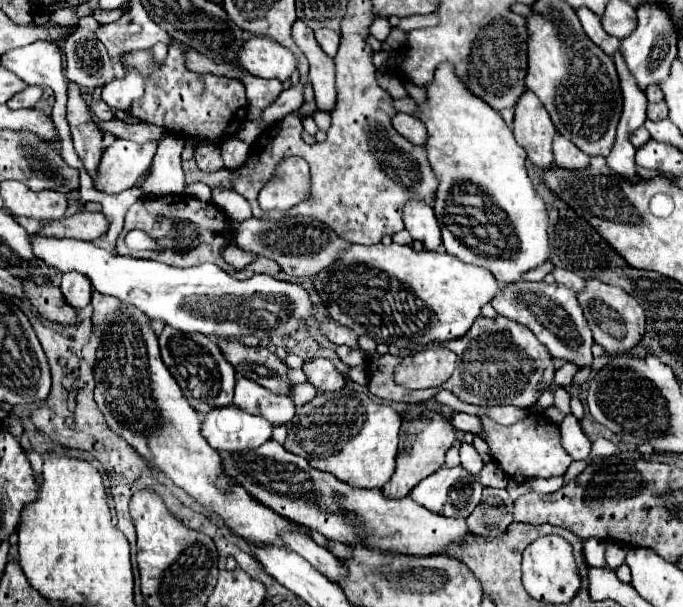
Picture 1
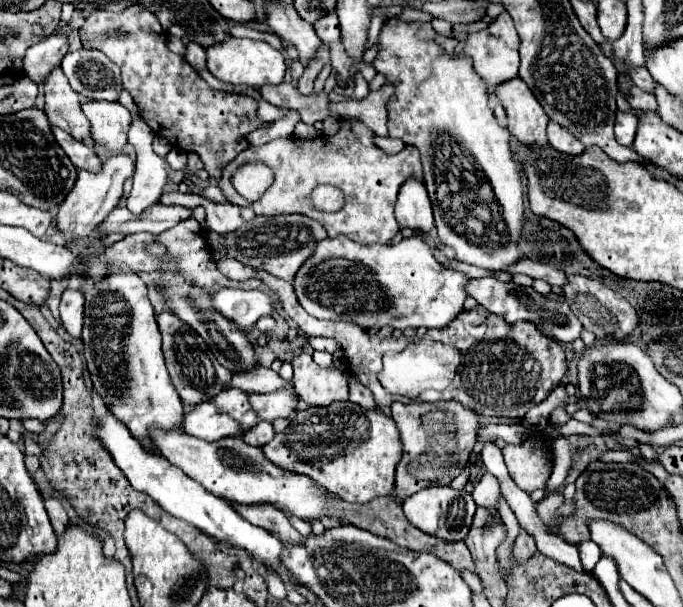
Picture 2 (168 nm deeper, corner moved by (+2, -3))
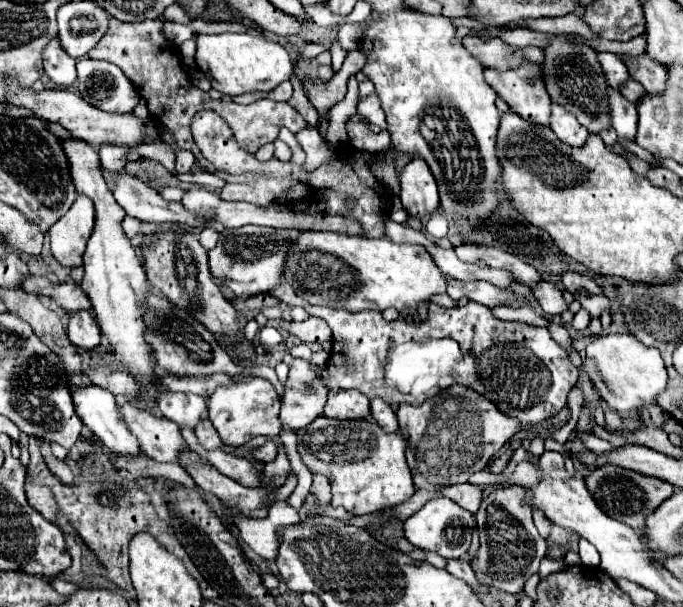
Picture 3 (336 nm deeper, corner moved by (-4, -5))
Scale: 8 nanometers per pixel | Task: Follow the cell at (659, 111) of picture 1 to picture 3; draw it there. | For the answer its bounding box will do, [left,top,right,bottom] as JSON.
[620,79,646,103]

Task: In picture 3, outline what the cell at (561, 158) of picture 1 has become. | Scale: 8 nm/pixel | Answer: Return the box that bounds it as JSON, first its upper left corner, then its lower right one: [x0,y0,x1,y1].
[550,103,588,147]

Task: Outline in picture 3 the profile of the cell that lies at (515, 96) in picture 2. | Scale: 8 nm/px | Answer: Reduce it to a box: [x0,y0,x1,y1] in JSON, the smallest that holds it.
[484,63,552,125]

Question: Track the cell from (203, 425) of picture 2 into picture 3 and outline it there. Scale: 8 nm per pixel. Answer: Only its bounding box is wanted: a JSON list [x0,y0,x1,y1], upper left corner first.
[158,391,208,429]

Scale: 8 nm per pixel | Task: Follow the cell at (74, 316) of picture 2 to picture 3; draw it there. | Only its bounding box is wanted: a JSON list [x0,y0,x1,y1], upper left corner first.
[68,311,100,351]

